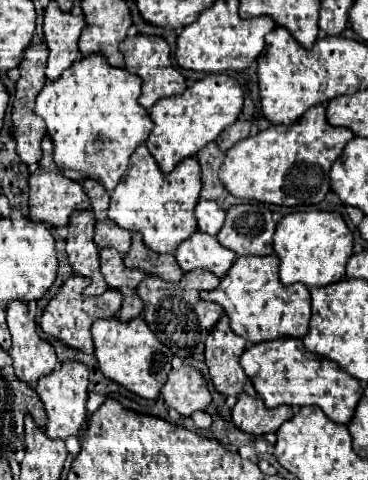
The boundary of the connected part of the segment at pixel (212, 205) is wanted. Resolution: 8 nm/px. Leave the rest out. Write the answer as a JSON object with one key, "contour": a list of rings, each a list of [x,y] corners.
{"contour":[[[200,200],[196,206],[198,228],[208,234],[216,234],[224,224],[224,210],[214,200]]]}

